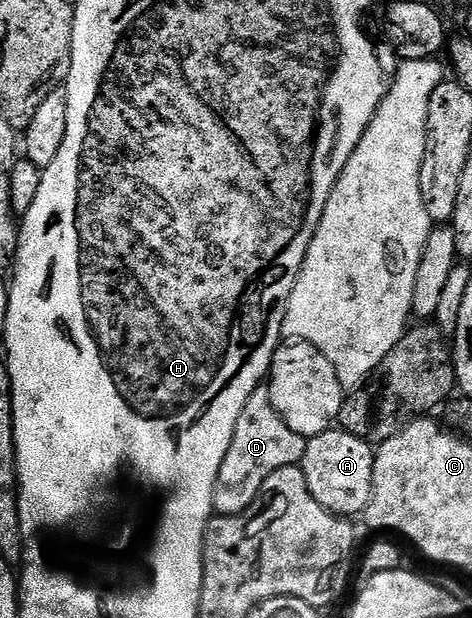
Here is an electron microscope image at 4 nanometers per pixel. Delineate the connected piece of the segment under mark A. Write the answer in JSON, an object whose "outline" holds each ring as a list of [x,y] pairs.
{"outline":[[[342,430],[322,432],[308,439],[302,470],[309,482],[309,494],[335,516],[358,517],[369,506],[373,494],[375,448],[367,441]]]}

